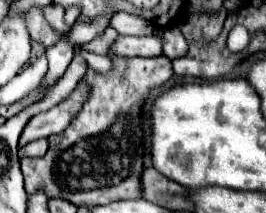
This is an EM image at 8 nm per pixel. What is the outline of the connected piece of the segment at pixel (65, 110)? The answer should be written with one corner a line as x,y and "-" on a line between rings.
80,82
64,102
60,102
58,106
54,106
48,112
42,112
42,114
36,114
34,118
30,118
30,122
22,130
20,146
26,146
28,142
38,140
38,138
48,138
52,134
60,134
70,124
72,116
78,114
78,110
86,98
88,98
88,86
84,82

